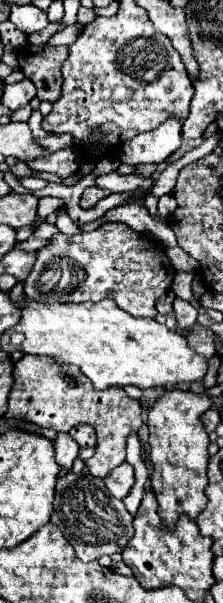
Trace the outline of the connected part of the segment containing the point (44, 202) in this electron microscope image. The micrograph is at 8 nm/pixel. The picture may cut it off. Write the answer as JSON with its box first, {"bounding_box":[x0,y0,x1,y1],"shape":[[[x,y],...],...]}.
{"bounding_box":[39,197,65,221],"shape":[[[43,197],[39,201],[39,217],[41,221],[45,221],[45,217],[53,211],[57,211],[59,207],[65,207],[65,201],[63,199],[57,199],[57,197]]]}

